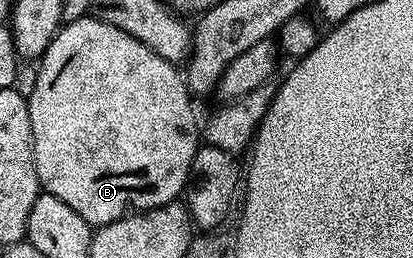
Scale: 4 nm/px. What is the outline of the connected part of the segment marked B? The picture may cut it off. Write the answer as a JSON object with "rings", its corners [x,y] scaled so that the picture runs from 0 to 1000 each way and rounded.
{"rings":[[[203,66],[203,70],[199,70],[199,74],[177,74],[177,78],[169,78],[169,81],[162,81],[162,85],[155,85],[155,89],[153,89],[153,93],[150,93],[150,101],[145,101],[145,112],[143,112],[143,124],[140,124],[140,128],[136,128],[136,136],[133,136],[133,140],[131,140],[131,143],[128,143],[128,159],[126,159],[126,163],[123,163],[123,171],[121,171],[121,174],[116,174],[116,182],[114,182],[114,198],[111,198],[111,202],[109,202],[109,209],[107,209],[107,213],[104,213],[104,217],[102,217],[102,221],[99,221],[99,240],[97,240],[97,244],[94,244],[94,248],[92,248],[92,256],[94,256],[94,252],[97,252],[97,260],[94,260],[94,279],[90,279],[90,283],[87,283],[87,291],[85,291],[85,341],[80,341],[80,345],[77,345],[77,353],[75,353],[75,368],[73,368],[73,353],[70,353],[70,380],[68,380],[68,384],[65,384],[65,419],[68,419],[68,422],[70,422],[70,469],[73,469],[73,473],[75,473],[75,558],[77,558],[77,562],[80,562],[80,624],[82,624],[82,628],[85,628],[85,651],[87,651],[87,655],[90,655],[90,686],[92,686],[92,690],[94,690],[94,721],[97,721],[97,729],[102,729],[102,736],[104,736],[104,740],[107,740],[107,744],[111,744],[111,752],[119,752],[119,756],[126,756],[126,760],[128,760],[128,764],[138,764],[138,779],[157,779],[157,795],[167,795],[167,810],[177,810],[177,826],[196,826],[196,841],[199,841],[199,845],[201,845],[201,853],[206,853],[206,857],[208,857],[208,864],[218,864],[218,868],[220,868],[220,876],[223,876],[223,884],[230,884],[230,888],[237,888],[237,884],[245,884],[245,880],[252,880],[252,872],[254,872],[254,868],[257,868],[257,864],[271,864],[271,860],[274,860],[274,857],[283,857],[283,853],[286,853],[286,849],[288,849],[288,845],[291,845],[291,841],[293,841],[293,837],[295,837],[295,833],[305,833],[305,829],[310,829],[310,826],[324,826],[324,822],[329,822],[329,818],[358,818],[358,814],[361,814],[361,810],[370,810],[370,806],[373,806],[373,802],[395,802],[395,798],[400,798],[400,795],[402,795],[402,791],[404,791],[404,787],[421,787],[421,783],[426,783],[426,775],[431,775],[431,771],[433,771],[433,767],[436,767],[436,760],[441,760],[441,756],[443,756],[443,752],[446,752],[446,740],[448,740],[448,729],[450,729],[450,721],[453,721],[453,690],[455,690],[455,686],[458,686],[458,655],[460,655],[460,651],[462,651],[462,643],[465,643],[465,640],[467,640],[467,609],[470,609],[470,605],[472,605],[472,574],[475,574],[475,570],[479,570],[479,566],[484,566],[484,554],[487,554],[487,539],[484,539],[484,527],[482,527],[482,523],[479,523],[479,519],[477,519],[477,492],[475,492],[475,508],[472,508],[472,446],[470,446],[470,438],[467,438],[467,434],[462,434],[462,395],[467,395],[467,372],[465,372],[465,364],[462,364],[462,357],[460,357],[460,353],[455,353],[455,345],[453,345],[453,329],[450,329],[450,318],[448,318],[448,306],[446,306],[446,295],[443,295],[443,291],[441,291],[441,287],[438,287],[438,275],[436,275],[436,264],[433,264],[433,260],[431,260],[431,256],[426,256],[426,248],[419,248],[419,244],[412,244],[412,240],[409,240],[409,236],[400,236],[400,233],[397,233],[397,229],[392,229],[392,225],[390,225],[390,221],[380,221],[380,205],[370,205],[370,190],[361,190],[361,186],[358,186],[358,182],[354,182],[354,178],[351,178],[351,174],[341,174],[341,159],[332,159],[332,143],[312,143],[312,128],[293,128],[293,112],[274,112],[274,97],[254,97],[254,81],[245,81],[245,78],[242,78],[242,74],[232,74],[232,70],[228,70],[228,66]]]}

